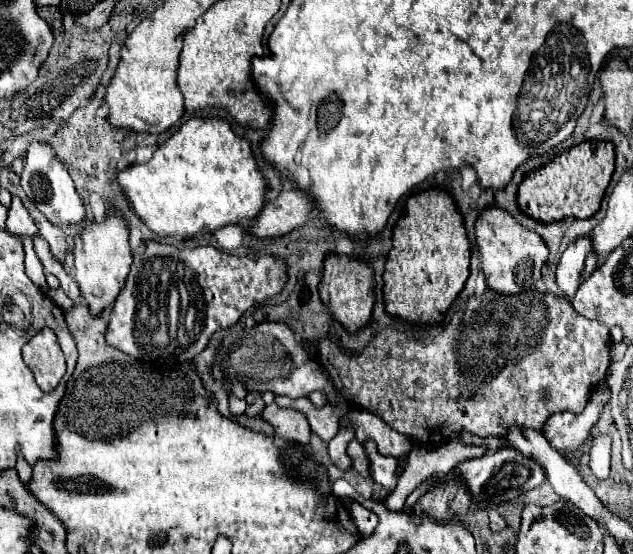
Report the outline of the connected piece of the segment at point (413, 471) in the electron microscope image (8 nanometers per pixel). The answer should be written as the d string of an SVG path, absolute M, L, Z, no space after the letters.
M456 438L446 440L444 444L436 446L418 446L410 452L408 464L402 470L398 478L396 490L386 498L386 506L390 510L400 510L406 504L406 496L420 486L426 478L430 478L434 472L436 474L448 474L456 464L468 458L478 458L488 452L486 446L474 446L474 444L464 444Z

